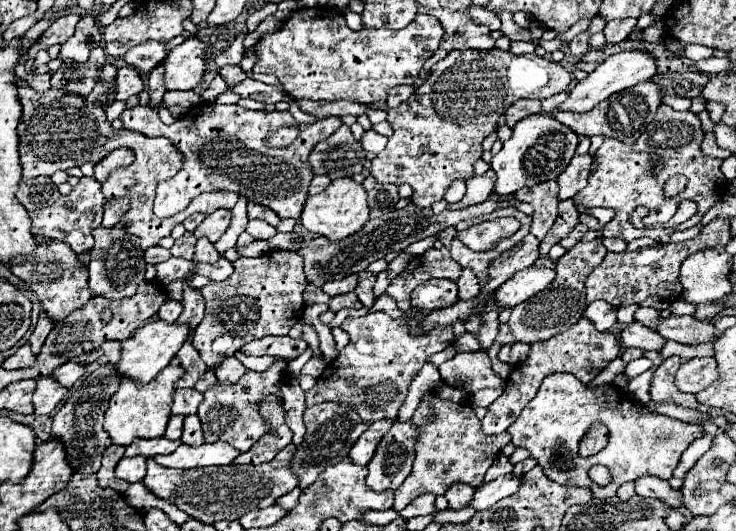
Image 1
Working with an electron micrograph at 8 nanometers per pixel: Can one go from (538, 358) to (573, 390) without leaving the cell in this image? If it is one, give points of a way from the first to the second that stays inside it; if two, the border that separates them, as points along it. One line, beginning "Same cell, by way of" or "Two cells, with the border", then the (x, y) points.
Two cells, with the border (529, 404), (530, 400), (533, 400), (534, 396), (538, 393), (542, 380), (545, 380), (546, 376), (554, 372), (570, 373), (582, 384), (588, 385)

